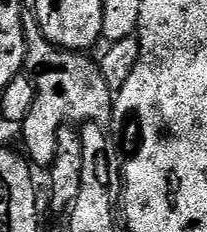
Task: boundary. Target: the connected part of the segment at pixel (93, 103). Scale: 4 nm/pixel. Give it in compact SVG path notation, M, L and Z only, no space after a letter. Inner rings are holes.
M36 17L26 22L25 44L25 71L31 73L36 95L30 112L20 123L20 138L25 141L23 151L30 164L37 169L48 169L53 165L59 129L66 125L108 124L108 119L115 115L115 93L108 88L96 58L88 59L90 56L80 51L64 51L62 47L47 41Z

